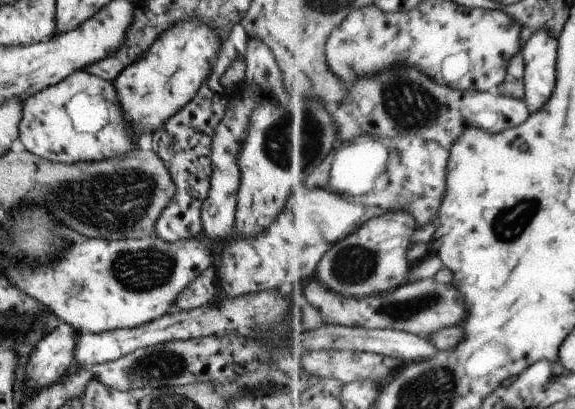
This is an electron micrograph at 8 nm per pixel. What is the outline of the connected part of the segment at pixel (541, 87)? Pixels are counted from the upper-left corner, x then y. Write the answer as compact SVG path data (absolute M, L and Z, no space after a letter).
M541 30L524 47L527 63L525 99L533 112L543 110L555 92L559 46L559 38L555 38L549 30Z

